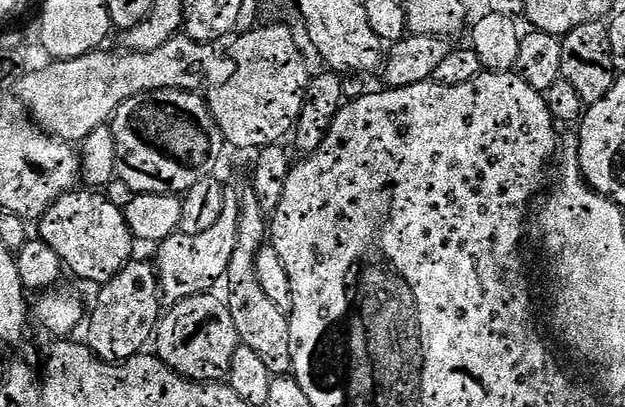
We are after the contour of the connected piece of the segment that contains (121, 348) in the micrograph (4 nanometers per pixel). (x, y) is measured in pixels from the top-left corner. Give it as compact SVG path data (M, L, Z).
M144 262L124 264L109 280L112 281L101 290L100 297L96 300L96 309L93 312L91 309L87 343L100 359L123 362L145 351L144 343L151 338L156 323L159 320L161 323L161 281L155 267L144 270Z

